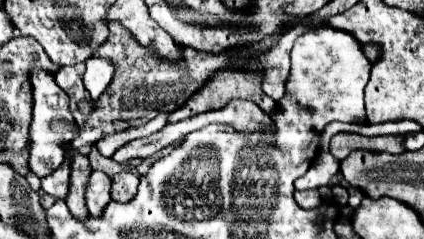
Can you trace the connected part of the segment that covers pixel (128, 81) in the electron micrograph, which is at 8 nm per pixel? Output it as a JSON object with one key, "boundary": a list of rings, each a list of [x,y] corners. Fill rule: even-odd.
{"boundary":[[[110,23],[108,29],[110,29],[108,43],[116,43],[118,67],[116,67],[116,75],[114,75],[112,83],[108,85],[104,95],[94,101],[94,109],[88,115],[78,109],[80,101],[88,99],[88,93],[82,85],[82,75],[84,75],[82,65],[78,63],[78,65],[62,67],[62,71],[56,77],[56,83],[70,95],[70,109],[72,109],[74,121],[80,125],[80,133],[82,133],[74,141],[74,145],[70,143],[70,153],[74,151],[74,153],[86,155],[90,151],[90,145],[96,143],[98,139],[102,139],[104,135],[114,133],[114,131],[124,131],[126,127],[144,125],[150,119],[154,119],[160,111],[178,109],[180,105],[184,105],[184,101],[194,91],[198,91],[208,81],[208,77],[216,69],[238,65],[236,59],[228,59],[226,55],[212,55],[212,53],[194,51],[194,49],[184,49],[186,63],[190,63],[190,71],[188,73],[178,71],[178,67],[166,67],[166,63],[158,63],[158,59],[154,59],[154,55],[150,55],[150,51],[146,51],[144,47],[138,47],[138,43],[134,43],[134,39],[130,39],[130,35],[126,35],[126,29],[118,27],[118,23]]]}

